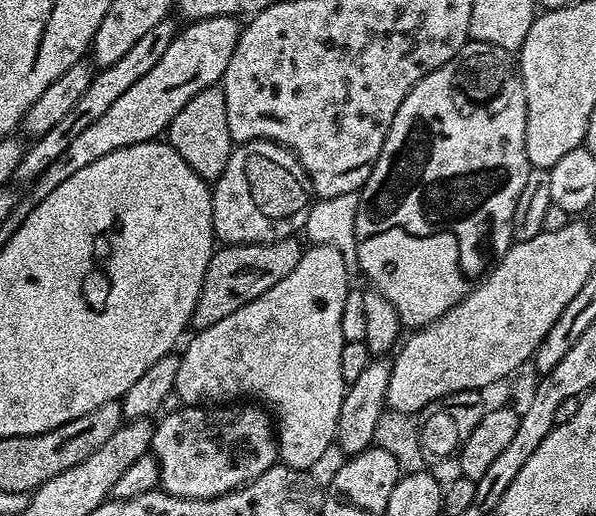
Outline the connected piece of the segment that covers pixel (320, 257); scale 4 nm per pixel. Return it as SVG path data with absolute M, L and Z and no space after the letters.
M312 245L301 254L298 265L294 265L293 271L278 285L266 289L262 297L254 297L250 305L242 305L242 309L237 309L235 313L230 313L230 317L222 317L218 325L210 325L206 329L195 332L187 340L188 348L179 352L180 364L178 365L178 377L176 378L175 398L180 398L179 402L184 405L224 405L229 401L256 401L266 405L267 410L274 416L274 430L276 433L276 445L278 448L278 459L285 467L293 467L299 471L308 471L312 466L327 453L333 450L336 437L336 426L338 425L338 413L342 409L346 384L342 381L342 305L346 305L346 297L350 290L348 284L349 262L344 258L344 253L328 245Z

